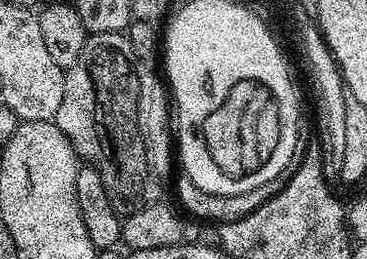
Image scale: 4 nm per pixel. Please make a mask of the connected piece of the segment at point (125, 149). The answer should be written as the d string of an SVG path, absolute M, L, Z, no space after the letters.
M120 32L90 35L81 48L81 56L77 56L75 63L66 67L63 75L65 92L61 108L57 108L53 121L61 128L61 132L65 132L69 144L73 144L80 159L91 165L101 176L105 192L113 208L121 216L156 205L162 199L159 197L162 196L163 189L166 186L168 189L169 179L172 177L173 142L172 139L171 142L167 139L169 102L165 97L164 83L155 79L155 72L152 67L137 60L137 56L133 56L133 48L126 33Z

